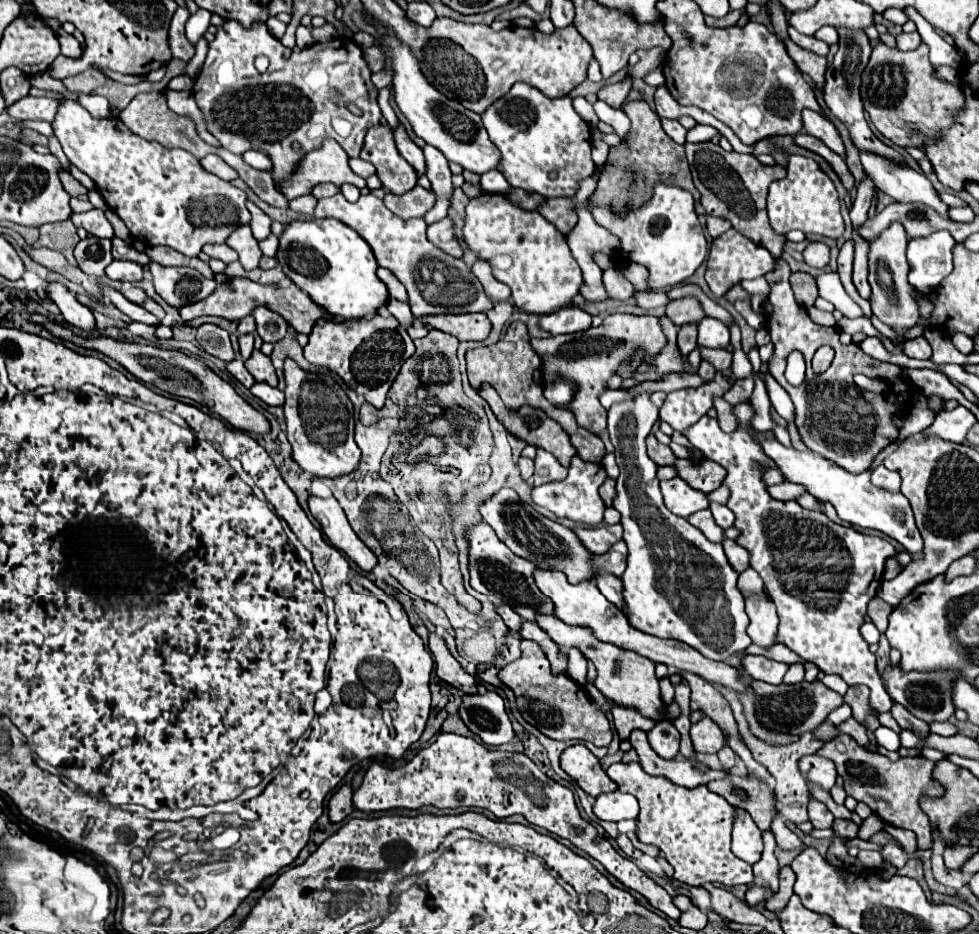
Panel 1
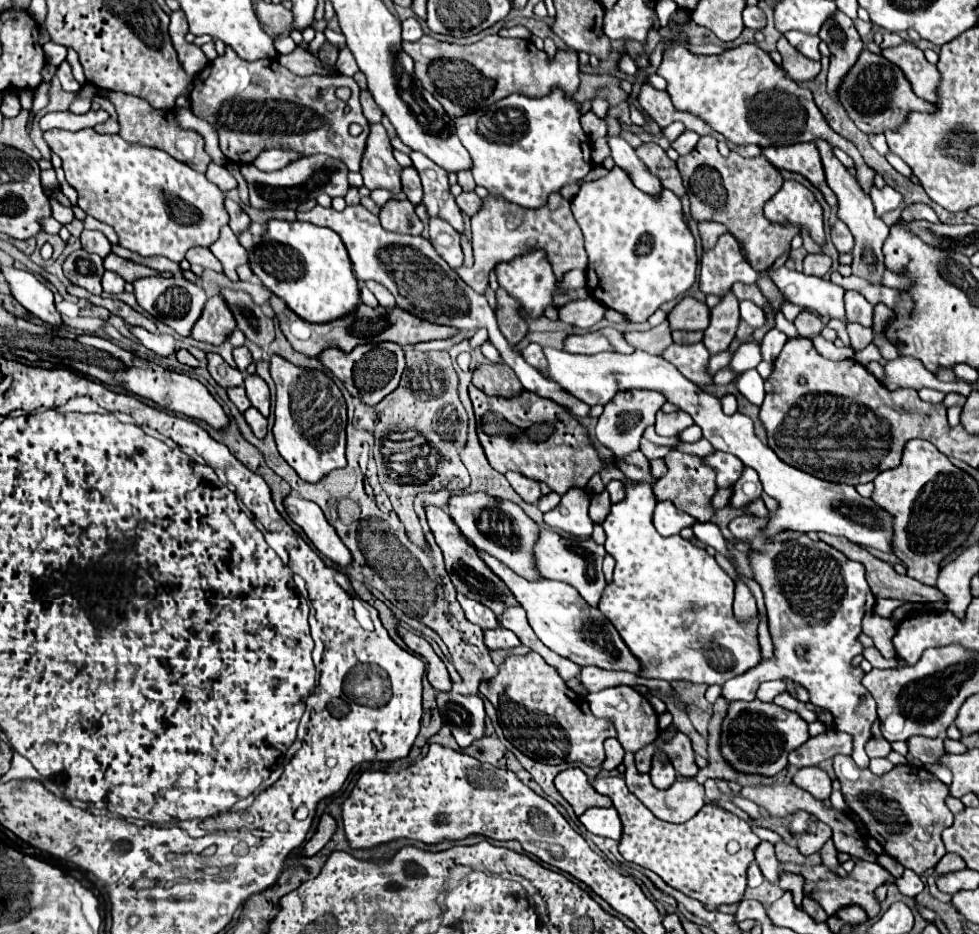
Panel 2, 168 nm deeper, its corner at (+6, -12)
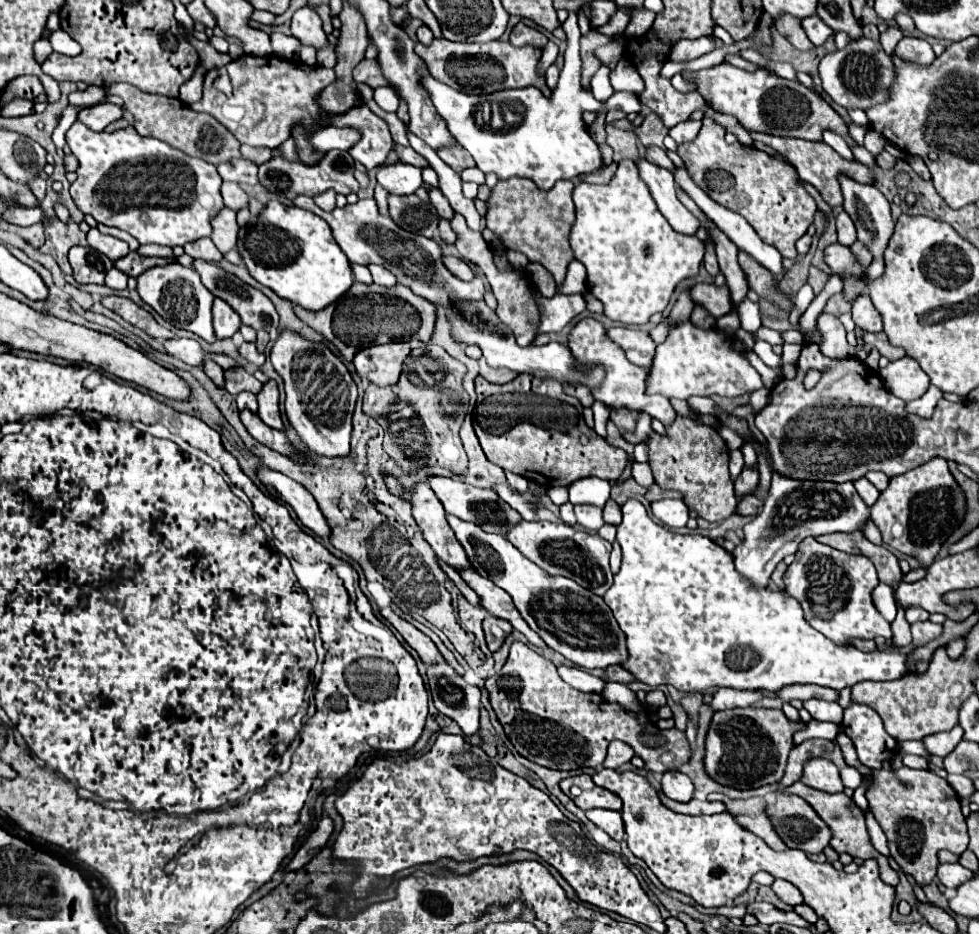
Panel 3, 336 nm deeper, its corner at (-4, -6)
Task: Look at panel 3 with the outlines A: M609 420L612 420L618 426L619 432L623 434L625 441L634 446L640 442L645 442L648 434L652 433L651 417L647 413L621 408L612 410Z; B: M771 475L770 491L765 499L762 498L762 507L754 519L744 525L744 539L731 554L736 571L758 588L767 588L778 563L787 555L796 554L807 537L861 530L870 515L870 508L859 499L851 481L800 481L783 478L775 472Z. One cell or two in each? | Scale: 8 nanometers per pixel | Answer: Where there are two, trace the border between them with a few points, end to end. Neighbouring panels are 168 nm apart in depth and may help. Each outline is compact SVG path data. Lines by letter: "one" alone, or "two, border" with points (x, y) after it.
A: two, border (640, 413), (634, 421), (633, 428), (626, 430), (623, 434)
B: one

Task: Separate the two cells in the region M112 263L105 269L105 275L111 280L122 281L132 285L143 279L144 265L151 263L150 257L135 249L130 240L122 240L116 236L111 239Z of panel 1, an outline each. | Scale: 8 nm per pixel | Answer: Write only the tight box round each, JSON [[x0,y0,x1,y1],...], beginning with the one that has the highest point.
[[111,236,151,266],[105,260,143,285]]

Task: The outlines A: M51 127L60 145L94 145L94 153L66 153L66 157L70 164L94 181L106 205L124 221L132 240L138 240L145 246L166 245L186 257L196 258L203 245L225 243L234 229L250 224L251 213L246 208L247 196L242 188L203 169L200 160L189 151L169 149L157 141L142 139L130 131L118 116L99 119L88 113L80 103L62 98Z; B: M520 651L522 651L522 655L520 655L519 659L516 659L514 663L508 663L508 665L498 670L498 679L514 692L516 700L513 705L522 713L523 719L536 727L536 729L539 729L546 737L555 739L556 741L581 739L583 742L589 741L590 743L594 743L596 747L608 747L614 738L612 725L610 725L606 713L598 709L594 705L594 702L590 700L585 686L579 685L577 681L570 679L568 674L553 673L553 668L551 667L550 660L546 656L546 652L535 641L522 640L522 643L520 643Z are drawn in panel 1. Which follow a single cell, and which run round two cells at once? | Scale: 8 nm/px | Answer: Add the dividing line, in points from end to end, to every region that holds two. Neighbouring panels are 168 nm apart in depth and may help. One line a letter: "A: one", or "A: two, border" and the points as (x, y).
A: one
B: one

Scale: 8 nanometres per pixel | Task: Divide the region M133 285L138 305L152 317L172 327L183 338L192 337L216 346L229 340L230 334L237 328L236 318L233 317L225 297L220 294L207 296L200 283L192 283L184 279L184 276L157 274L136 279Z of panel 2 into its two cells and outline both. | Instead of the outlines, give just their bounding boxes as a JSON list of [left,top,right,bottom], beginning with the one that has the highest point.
[[133,274,209,337],[189,294,237,346]]

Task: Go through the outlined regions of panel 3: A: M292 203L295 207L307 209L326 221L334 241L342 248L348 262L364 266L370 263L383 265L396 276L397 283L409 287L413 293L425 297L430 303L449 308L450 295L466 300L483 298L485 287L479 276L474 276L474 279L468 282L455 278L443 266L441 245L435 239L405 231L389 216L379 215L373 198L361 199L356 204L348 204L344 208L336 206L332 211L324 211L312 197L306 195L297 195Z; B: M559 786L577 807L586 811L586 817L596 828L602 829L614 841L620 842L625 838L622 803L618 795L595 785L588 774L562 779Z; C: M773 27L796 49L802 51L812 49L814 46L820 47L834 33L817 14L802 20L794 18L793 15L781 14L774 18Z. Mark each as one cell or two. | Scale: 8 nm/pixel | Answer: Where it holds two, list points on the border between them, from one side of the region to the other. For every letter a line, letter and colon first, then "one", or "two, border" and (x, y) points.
A: one
B: two, border (586, 811), (590, 808), (605, 808), (620, 812)
C: two, border (801, 20), (802, 29), (814, 45)

